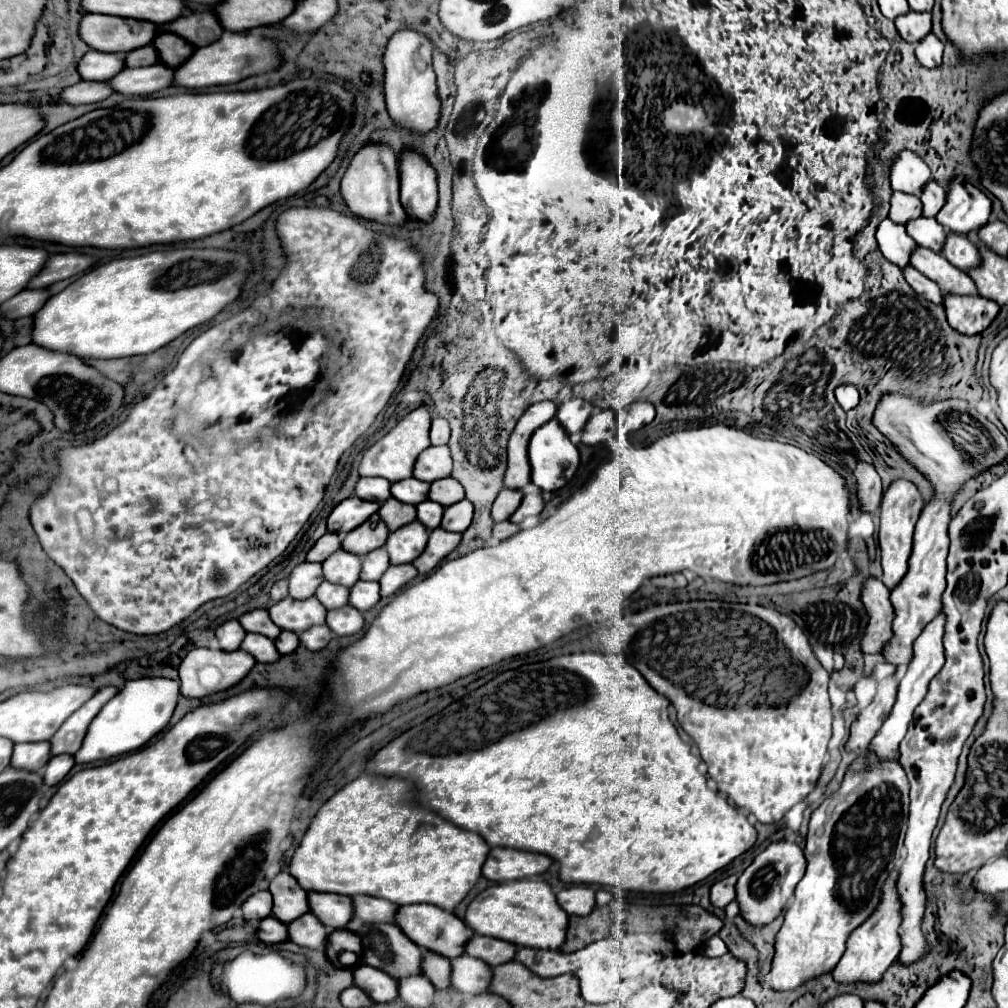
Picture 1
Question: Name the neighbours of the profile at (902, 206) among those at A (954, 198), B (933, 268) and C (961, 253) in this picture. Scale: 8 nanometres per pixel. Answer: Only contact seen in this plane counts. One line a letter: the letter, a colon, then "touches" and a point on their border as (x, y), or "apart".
A: apart
B: apart
C: apart

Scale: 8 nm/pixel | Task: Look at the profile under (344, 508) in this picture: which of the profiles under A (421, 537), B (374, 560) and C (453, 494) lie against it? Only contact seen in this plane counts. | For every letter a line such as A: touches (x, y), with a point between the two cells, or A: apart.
A: apart
B: apart
C: apart

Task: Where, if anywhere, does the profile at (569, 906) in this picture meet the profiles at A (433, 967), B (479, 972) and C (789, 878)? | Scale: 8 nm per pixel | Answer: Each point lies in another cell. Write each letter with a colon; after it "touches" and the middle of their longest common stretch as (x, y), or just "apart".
A: apart
B: apart
C: apart

